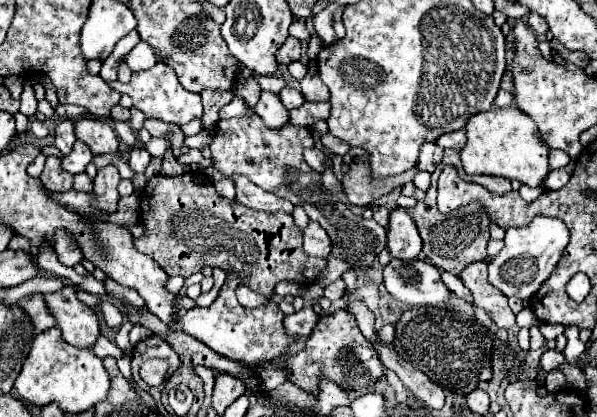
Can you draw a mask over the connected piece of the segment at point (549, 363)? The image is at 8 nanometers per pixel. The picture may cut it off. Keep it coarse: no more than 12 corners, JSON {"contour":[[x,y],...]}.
{"contour":[[546,350],[541,357],[538,373],[537,396],[547,396],[547,374],[566,363],[563,352]]}

